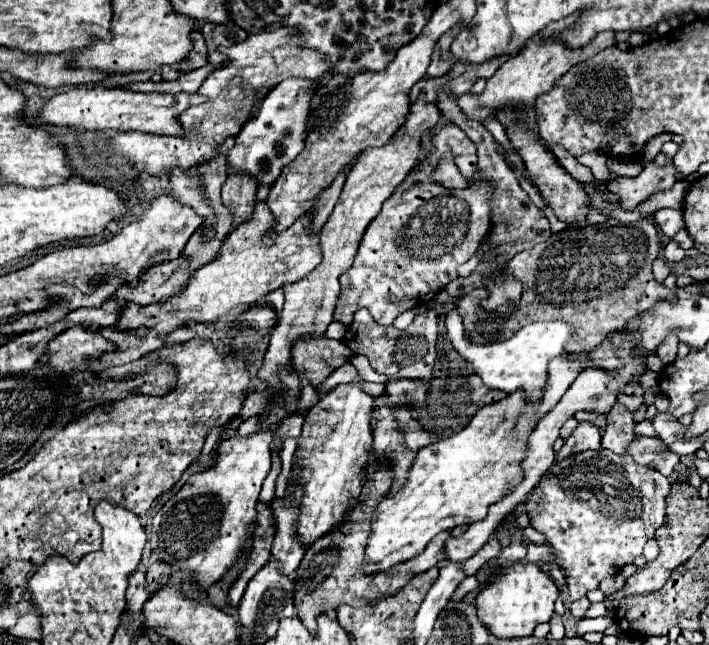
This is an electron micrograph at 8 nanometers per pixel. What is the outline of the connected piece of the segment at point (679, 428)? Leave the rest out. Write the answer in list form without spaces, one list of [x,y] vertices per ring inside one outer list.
[[[668,411],[656,413],[654,419],[652,419],[652,425],[654,425],[658,437],[664,439],[666,445],[682,439],[684,431],[686,431],[686,427],[678,419],[674,419],[674,415],[668,415]]]

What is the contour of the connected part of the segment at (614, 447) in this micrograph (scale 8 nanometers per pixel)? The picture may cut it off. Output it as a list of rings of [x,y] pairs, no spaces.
[[[616,403],[608,415],[608,425],[606,425],[606,431],[602,435],[602,447],[622,455],[626,445],[634,439],[634,427],[636,427],[636,419],[634,419],[634,413],[622,405],[622,403]]]

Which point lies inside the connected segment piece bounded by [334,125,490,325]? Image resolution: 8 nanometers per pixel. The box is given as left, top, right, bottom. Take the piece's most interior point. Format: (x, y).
(412, 250)

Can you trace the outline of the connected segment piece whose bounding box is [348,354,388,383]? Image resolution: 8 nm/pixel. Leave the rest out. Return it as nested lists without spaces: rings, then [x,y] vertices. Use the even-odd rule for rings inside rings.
[[[354,354],[348,361],[357,369],[358,374],[366,382],[388,383],[388,377],[372,370],[365,356]]]

